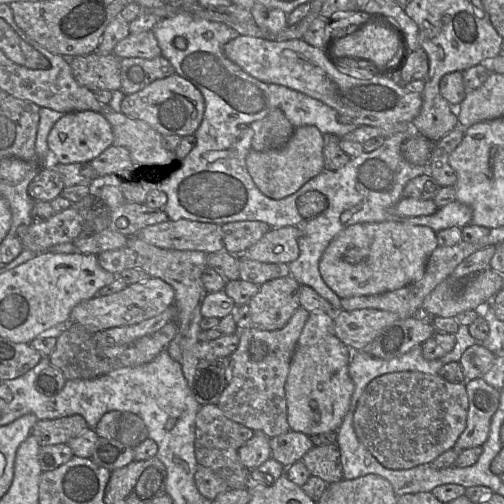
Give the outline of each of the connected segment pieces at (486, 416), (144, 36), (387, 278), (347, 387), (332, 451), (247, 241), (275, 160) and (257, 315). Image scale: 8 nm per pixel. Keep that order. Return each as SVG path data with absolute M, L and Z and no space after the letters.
M483 377L467 380L465 386L468 412L466 427L453 447L457 450L483 446L500 401L501 391L489 385Z
M153 30L129 34L116 44L113 53L119 59L132 57L153 59L162 55Z
M398 221L354 224L328 244L320 259L319 271L327 286L341 299L381 294L419 281L437 246L436 232L428 226Z
M315 310L310 313L290 362L285 383L287 420L290 430L302 432L308 436L337 431L350 407L354 392L354 383L349 375L349 363L352 350L334 333L334 315Z
M337 444L314 446L302 458L312 476L328 484L343 479L342 455Z
M261 221L231 222L221 227L224 250L233 255L242 255L271 229L267 223Z
M306 125L295 128L288 143L280 150L256 151L251 149L246 156L246 167L265 196L280 200L298 191L307 181L324 170L324 137L316 126Z
M291 275L260 285L257 294L248 302L253 327L266 331L284 327L300 307L300 287Z

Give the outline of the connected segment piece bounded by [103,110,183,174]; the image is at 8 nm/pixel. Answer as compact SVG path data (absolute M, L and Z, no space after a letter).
M107 110L103 114L113 131L113 145L122 146L129 151L133 165L136 165L133 171L144 171L145 169L152 171L152 168L162 168L161 174L163 174L166 166L171 166L175 163L182 163L183 166L183 161L176 157L175 152L168 151L163 147L163 135L146 122L129 118L121 112L115 113L111 110Z

